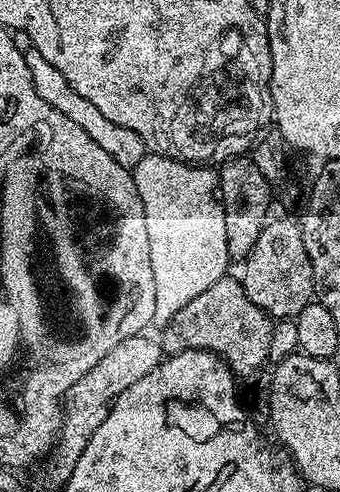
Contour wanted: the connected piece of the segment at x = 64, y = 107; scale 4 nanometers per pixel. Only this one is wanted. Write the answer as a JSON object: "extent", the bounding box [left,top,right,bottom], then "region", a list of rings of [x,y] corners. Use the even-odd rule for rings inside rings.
{"extent":[26,49,149,169],"region":[[[32,49],[26,53],[26,56],[29,73],[33,77],[33,85],[40,97],[44,101],[49,101],[49,105],[53,105],[53,109],[57,109],[57,113],[65,113],[65,117],[69,117],[69,121],[73,121],[79,128],[85,129],[85,133],[89,133],[89,137],[93,137],[93,141],[97,141],[97,145],[101,145],[101,149],[105,149],[105,153],[109,153],[109,157],[113,157],[113,161],[117,161],[117,165],[133,169],[149,154],[145,141],[141,141],[141,137],[137,137],[137,133],[133,133],[133,129],[125,129],[125,125],[117,125],[113,121],[109,121],[109,117],[104,117],[90,101],[85,101],[85,97],[81,97],[72,89],[69,81],[65,81],[65,77],[61,77],[61,72],[54,65],[49,65],[49,61],[45,61],[45,57],[41,57],[41,53]]]}

